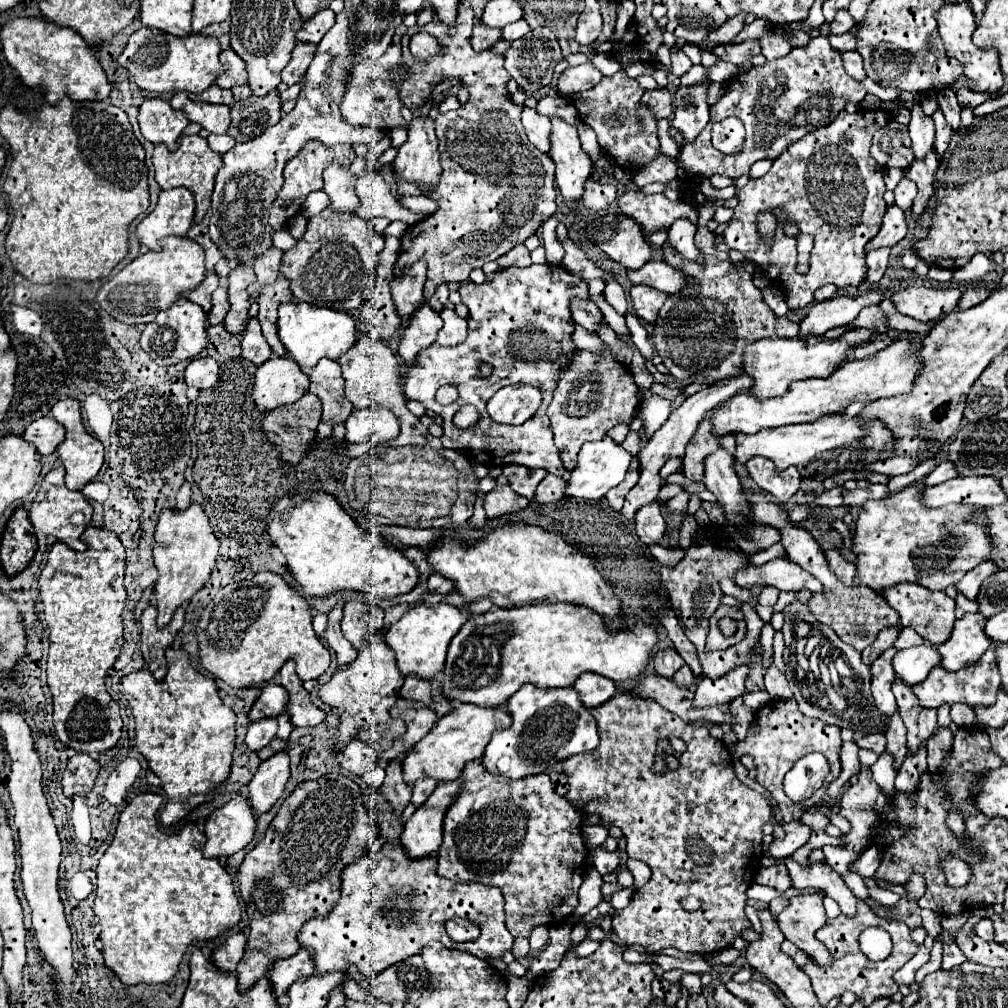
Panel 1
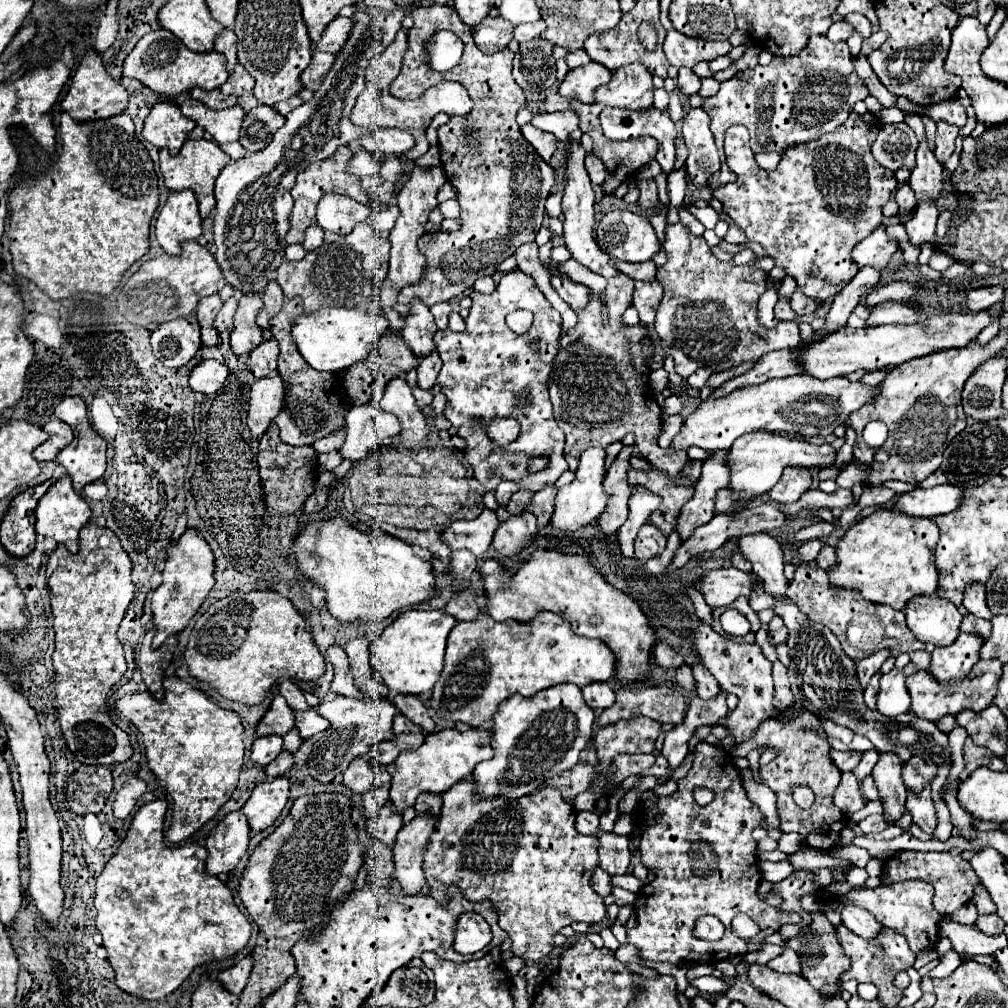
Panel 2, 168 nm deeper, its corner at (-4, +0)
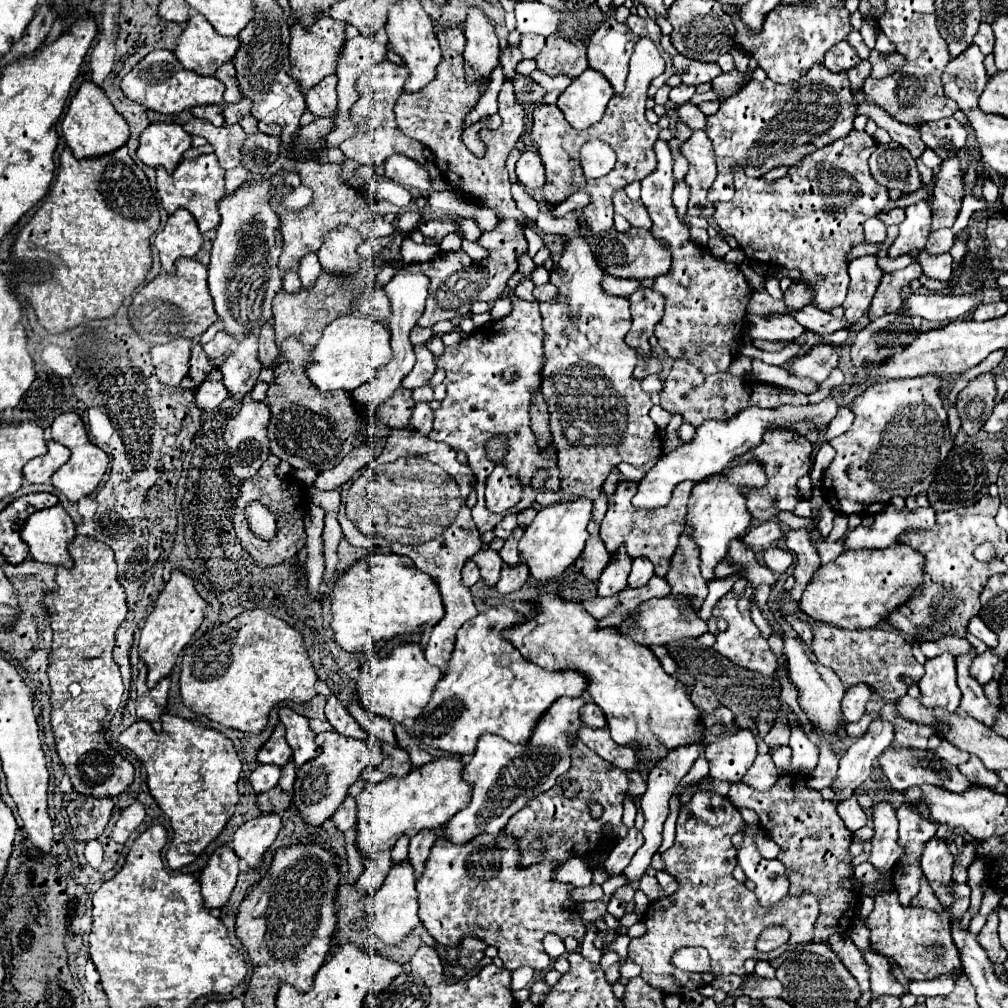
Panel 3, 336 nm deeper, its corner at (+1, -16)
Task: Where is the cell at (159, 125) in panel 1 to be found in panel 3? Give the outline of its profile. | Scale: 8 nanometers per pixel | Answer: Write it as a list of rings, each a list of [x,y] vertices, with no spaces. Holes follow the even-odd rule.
[[[156,122],[140,134],[140,146],[136,154],[146,166],[164,166],[166,172],[174,172],[182,160],[182,154],[190,148],[190,142],[192,136],[184,132],[180,124]]]

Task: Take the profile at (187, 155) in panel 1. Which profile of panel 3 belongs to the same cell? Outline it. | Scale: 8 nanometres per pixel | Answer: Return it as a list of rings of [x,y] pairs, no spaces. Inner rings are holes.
[[[202,154],[194,160],[182,160],[172,174],[168,174],[164,168],[158,168],[156,190],[168,214],[176,212],[178,208],[186,208],[196,218],[200,232],[212,230],[220,224],[218,202],[226,196],[226,188],[224,188],[224,170],[220,168],[214,154]]]

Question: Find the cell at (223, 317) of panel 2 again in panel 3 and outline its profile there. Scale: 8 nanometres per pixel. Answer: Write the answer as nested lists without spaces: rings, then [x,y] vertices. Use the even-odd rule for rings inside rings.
[[[220,330],[220,332],[216,334],[216,338],[204,346],[204,352],[206,352],[206,356],[208,356],[210,360],[224,358],[226,352],[228,352],[228,348],[230,348],[230,342],[232,342],[232,336]]]

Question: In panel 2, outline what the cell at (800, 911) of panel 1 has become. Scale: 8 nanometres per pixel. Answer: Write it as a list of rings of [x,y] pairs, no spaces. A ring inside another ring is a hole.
[[[811,912],[811,924],[807,928],[803,928],[795,938],[785,940],[785,946],[793,948],[793,950],[797,950],[797,954],[801,954],[801,966],[803,966],[801,976],[805,976],[809,980],[809,984],[813,984],[815,990],[819,990],[825,996],[837,994],[837,980],[839,980],[841,972],[845,972],[849,968],[851,962],[835,938],[835,926],[825,918],[823,912]]]

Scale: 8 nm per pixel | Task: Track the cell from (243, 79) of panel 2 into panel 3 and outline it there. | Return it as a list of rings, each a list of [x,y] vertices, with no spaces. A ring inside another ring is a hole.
[[[242,98],[238,104],[226,104],[226,110],[224,110],[226,124],[240,122],[244,116],[250,114],[250,108],[252,108],[252,100],[248,100],[248,98]]]

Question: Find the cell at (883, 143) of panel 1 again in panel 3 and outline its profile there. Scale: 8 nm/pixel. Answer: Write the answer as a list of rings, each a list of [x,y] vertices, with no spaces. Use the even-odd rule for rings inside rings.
[[[896,142],[876,148],[876,152],[870,156],[870,172],[878,184],[886,186],[888,190],[896,188],[902,194],[916,192],[922,186],[914,158]]]

